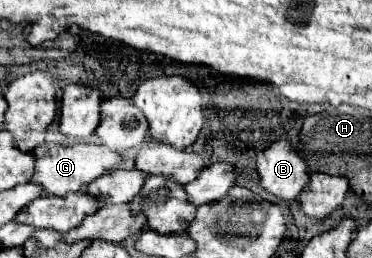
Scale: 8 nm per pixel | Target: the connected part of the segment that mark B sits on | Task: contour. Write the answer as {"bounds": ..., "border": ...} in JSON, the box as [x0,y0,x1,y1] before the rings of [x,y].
{"bounds":[257,137,309,203],"border":[[[279,137],[257,153],[257,171],[265,191],[289,203],[309,181],[307,163],[287,137]]]}

